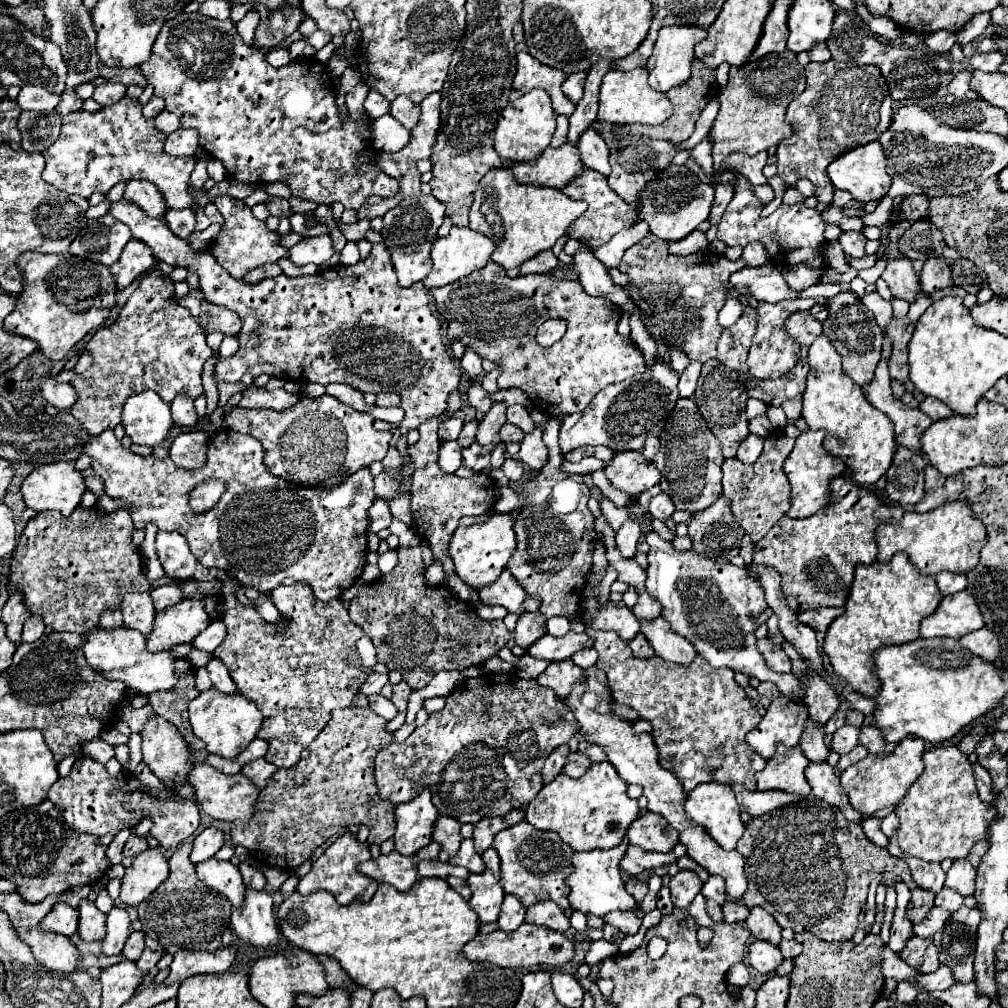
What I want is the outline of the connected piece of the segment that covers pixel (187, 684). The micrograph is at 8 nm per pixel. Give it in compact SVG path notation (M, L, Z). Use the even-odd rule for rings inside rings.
M176 658L174 674L178 676L178 684L170 692L150 694L148 700L156 714L164 716L178 728L178 732L192 750L202 750L204 742L194 736L188 720L188 704L200 694L200 690L194 684L194 666L186 658Z

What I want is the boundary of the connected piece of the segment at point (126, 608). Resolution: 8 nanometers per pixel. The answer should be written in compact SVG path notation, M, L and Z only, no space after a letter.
M150 592L124 596L120 610L122 610L122 616L124 616L124 626L134 628L134 630L142 632L144 636L150 634L152 624L154 624L154 614L156 614Z

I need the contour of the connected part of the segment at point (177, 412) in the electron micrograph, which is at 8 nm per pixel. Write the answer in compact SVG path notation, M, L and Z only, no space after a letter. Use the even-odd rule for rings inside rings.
M186 394L176 396L170 406L172 406L172 418L176 426L194 426L200 420L194 410L194 400Z

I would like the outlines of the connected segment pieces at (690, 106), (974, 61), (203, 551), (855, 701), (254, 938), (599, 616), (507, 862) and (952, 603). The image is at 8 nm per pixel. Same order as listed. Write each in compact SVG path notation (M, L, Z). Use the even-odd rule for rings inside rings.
M694 60L692 64L692 76L688 80L688 84L682 84L680 88L672 88L666 96L670 98L672 106L674 106L674 114L670 120L666 120L666 124L660 126L628 126L628 130L632 134L640 134L640 136L648 136L648 138L662 138L672 142L674 146L682 144L684 140L690 138L690 134L694 132L694 124L700 116L700 112L704 110L704 106L712 100L716 90L716 78L714 78L714 70L710 70L708 66L704 66L700 60Z
M974 52L970 56L970 64L974 70L980 70L980 72L996 72L996 68L1002 64L1004 60L1004 54L1002 52Z
M224 428L216 432L208 442L208 464L200 470L184 470L178 468L170 458L158 460L154 456L138 456L120 444L112 430L102 432L100 436L90 436L84 452L90 456L92 470L102 476L106 484L106 494L112 498L120 498L128 502L128 510L132 512L132 520L136 528L144 528L146 522L154 522L160 530L180 532L190 546L190 552L204 566L222 568L226 574L238 578L244 586L256 588L260 592L270 592L282 584L284 578L306 580L312 588L316 588L316 598L328 602L332 598L342 596L342 586L352 586L366 564L366 535L368 530L368 508L372 506L376 494L372 486L372 476L368 468L354 472L344 478L342 484L334 488L298 488L286 480L280 480L268 472L262 464L264 448L262 444L248 436L232 432ZM208 478L222 478L228 484L222 500L212 512L194 514L188 506L190 490Z
M852 692L847 694L847 696L839 696L840 701L847 700L855 710L862 712L868 719L864 720L863 725L872 724L872 715L876 708L876 702L873 699L866 698L862 694L857 692Z
M246 890L242 906L232 908L230 916L234 932L252 946L274 948L278 942L276 918L272 912L272 896L264 890Z
M610 602L606 606L598 606L598 612L590 618L590 628L614 630L628 642L640 632L640 622L624 602Z
M522 820L516 826L498 832L494 838L494 848L500 856L500 882L506 894L514 894L524 908L530 908L540 900L552 900L562 910L570 908L570 888L566 884L566 876L572 872L574 852L556 832L538 830Z
M958 592L944 596L938 610L922 620L920 632L922 638L944 636L944 638L962 638L968 632L984 628L980 608L972 594Z

